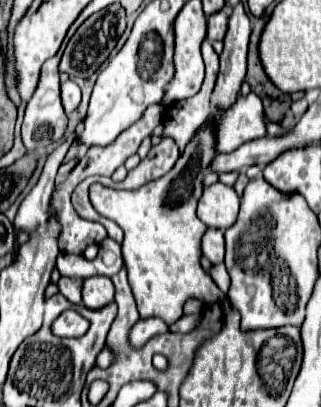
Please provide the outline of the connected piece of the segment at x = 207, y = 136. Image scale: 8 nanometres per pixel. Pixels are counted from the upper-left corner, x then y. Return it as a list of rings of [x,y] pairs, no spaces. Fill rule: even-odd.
[[[204,125],[168,175],[146,183],[136,191],[110,189],[100,183],[90,187],[90,203],[94,209],[116,221],[124,231],[122,255],[142,319],[160,317],[170,325],[182,317],[182,305],[190,297],[196,297],[202,303],[208,303],[208,299],[226,299],[200,265],[200,235],[204,235],[208,227],[196,217],[196,203],[202,195],[202,177],[214,155],[214,131],[210,125]]]

